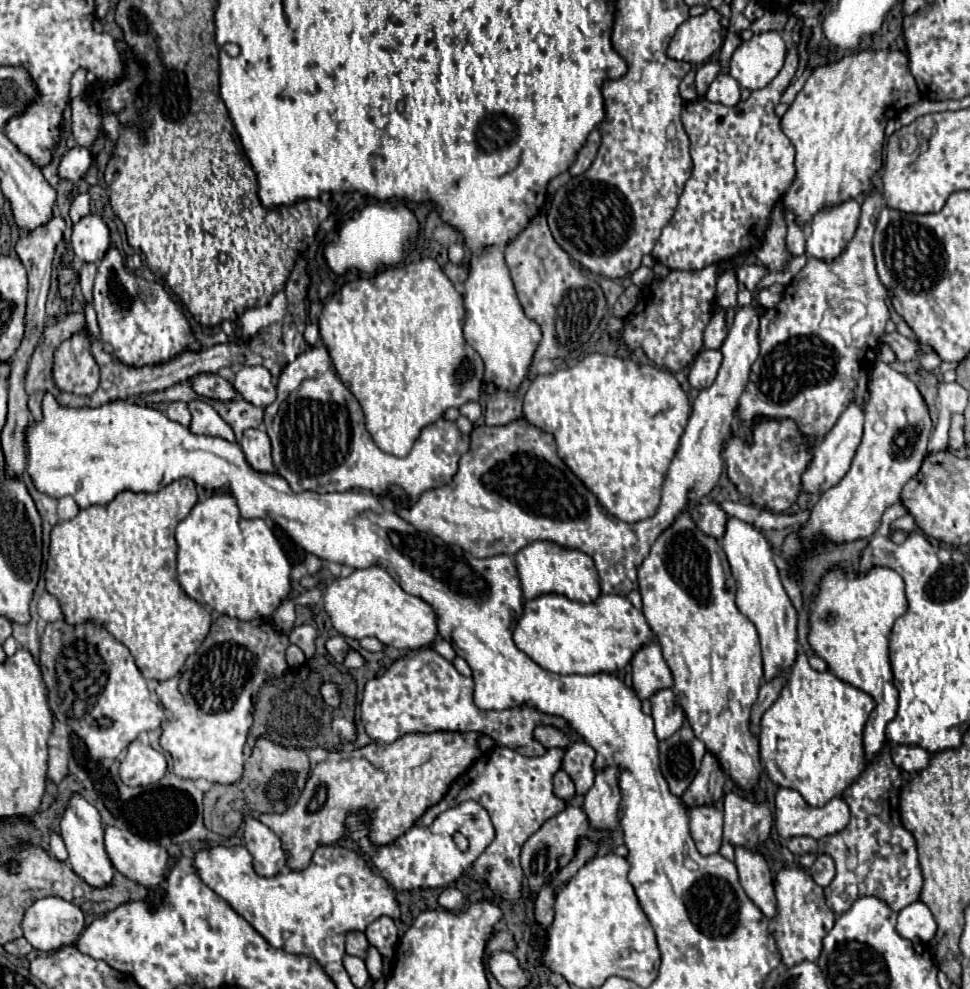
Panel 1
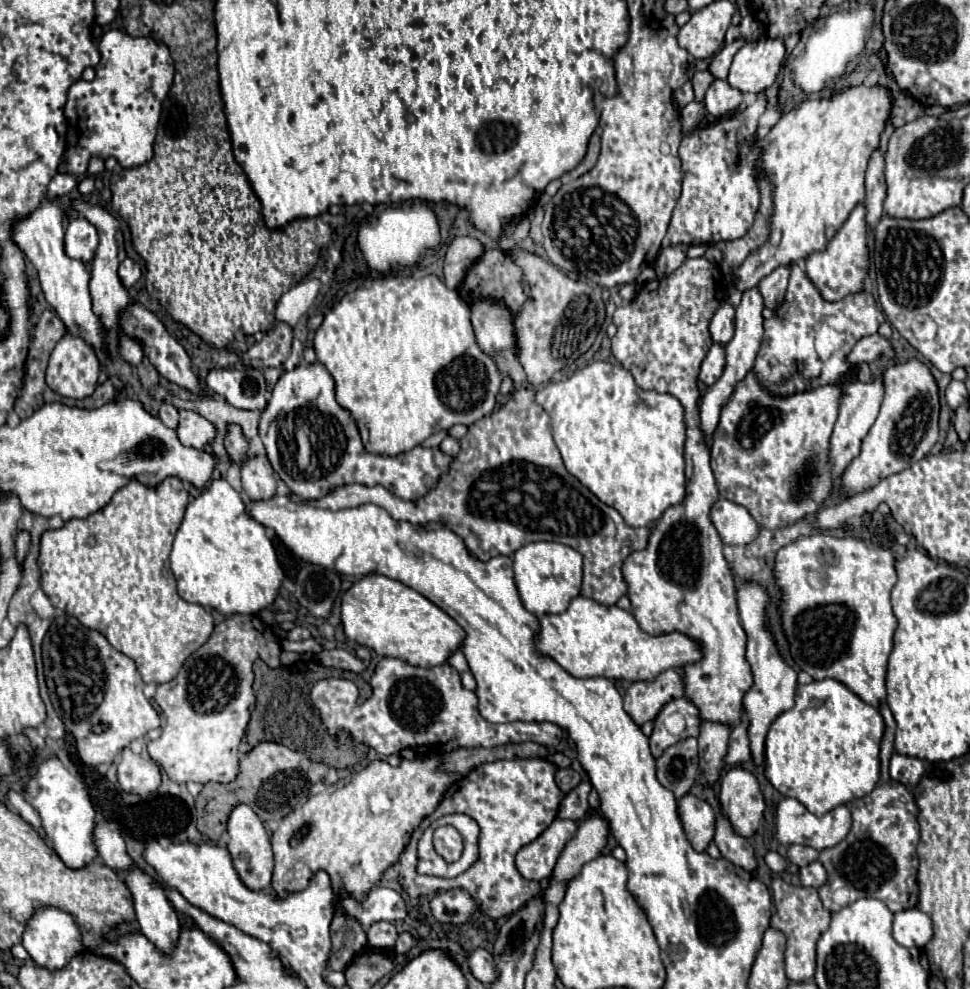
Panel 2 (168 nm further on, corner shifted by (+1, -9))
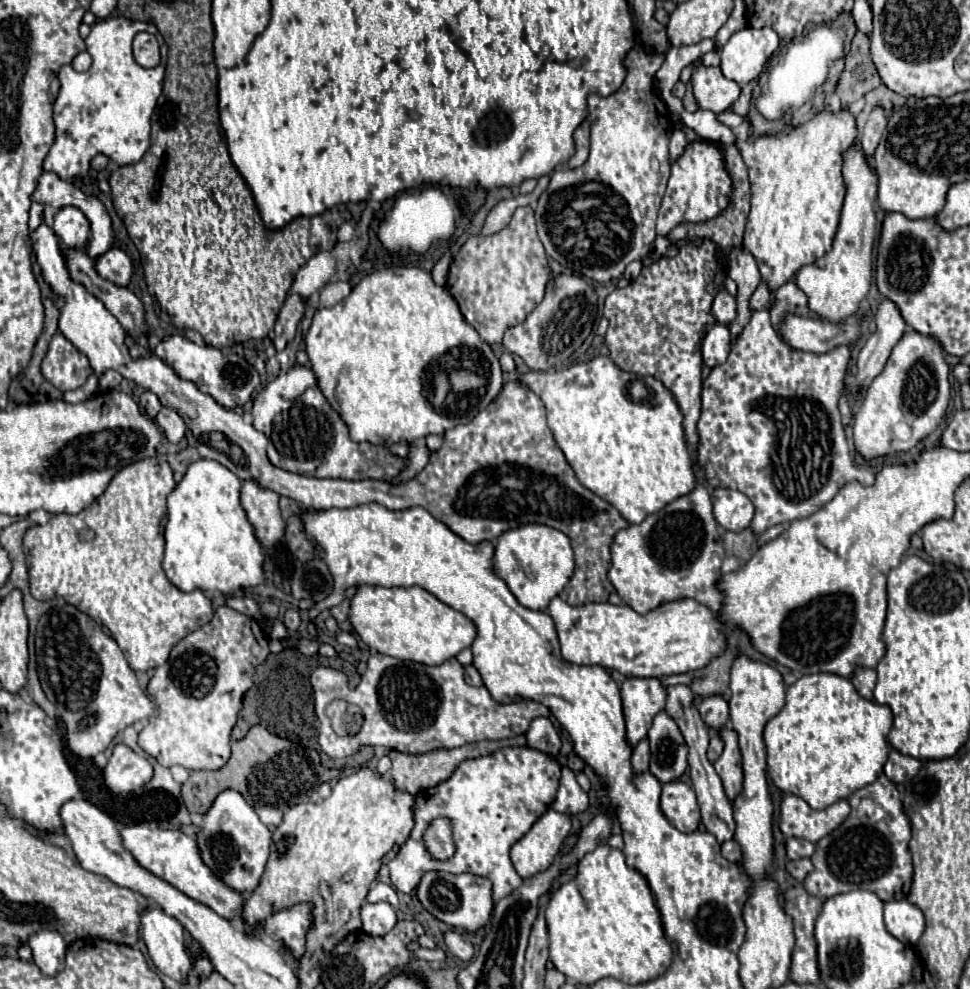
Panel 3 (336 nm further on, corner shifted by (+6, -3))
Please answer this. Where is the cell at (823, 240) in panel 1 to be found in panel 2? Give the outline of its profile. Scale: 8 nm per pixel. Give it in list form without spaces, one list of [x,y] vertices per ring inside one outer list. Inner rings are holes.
[[[859,203],[837,235],[831,239],[827,249],[807,257],[807,277],[819,289],[823,301],[839,301],[847,295],[863,291],[863,281],[869,273],[869,225],[865,215],[865,205]]]

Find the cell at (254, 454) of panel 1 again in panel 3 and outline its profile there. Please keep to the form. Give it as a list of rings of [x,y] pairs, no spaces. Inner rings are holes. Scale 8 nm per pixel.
[[[254,479],[242,481],[240,503],[242,503],[258,539],[262,541],[262,545],[266,549],[272,549],[280,541],[280,537],[284,535],[284,529],[286,529],[284,519],[280,515],[278,499],[280,499],[278,493],[260,487],[258,481],[254,481]]]

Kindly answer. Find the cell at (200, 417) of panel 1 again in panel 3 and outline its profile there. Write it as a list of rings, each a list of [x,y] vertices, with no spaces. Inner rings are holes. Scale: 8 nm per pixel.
[[[162,407],[162,411],[156,415],[156,423],[164,429],[164,435],[170,443],[180,443],[186,437],[188,425],[184,417],[170,407]]]

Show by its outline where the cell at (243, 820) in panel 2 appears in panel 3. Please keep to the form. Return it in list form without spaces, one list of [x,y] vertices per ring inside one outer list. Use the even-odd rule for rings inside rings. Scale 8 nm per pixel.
[[[226,789],[212,803],[210,811],[204,815],[204,827],[196,835],[198,847],[202,851],[204,863],[218,875],[228,887],[244,893],[254,891],[260,883],[262,871],[268,861],[270,831],[258,819],[256,811],[244,801],[238,791]]]

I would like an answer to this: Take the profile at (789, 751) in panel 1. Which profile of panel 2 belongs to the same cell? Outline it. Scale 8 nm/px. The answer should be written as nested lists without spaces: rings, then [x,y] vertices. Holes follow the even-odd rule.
[[[823,679],[799,685],[795,707],[781,713],[769,727],[765,741],[765,775],[779,793],[801,801],[811,813],[823,815],[839,805],[851,803],[855,797],[865,797],[875,789],[879,781],[879,745],[883,733],[885,723],[879,709],[865,703],[843,683]]]

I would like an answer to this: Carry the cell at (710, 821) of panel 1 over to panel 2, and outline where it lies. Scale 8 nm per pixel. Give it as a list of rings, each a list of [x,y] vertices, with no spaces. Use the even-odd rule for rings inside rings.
[[[693,793],[683,795],[677,801],[677,809],[679,809],[683,831],[689,843],[693,845],[693,849],[705,851],[715,835],[715,819],[717,819],[715,809],[707,801],[695,797]]]

